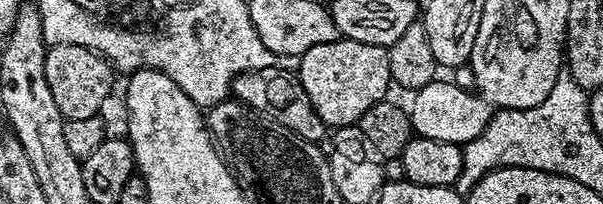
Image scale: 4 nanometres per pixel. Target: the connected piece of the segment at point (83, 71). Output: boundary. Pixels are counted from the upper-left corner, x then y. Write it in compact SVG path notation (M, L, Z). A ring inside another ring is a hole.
M54 45L47 48L44 73L46 85L54 96L54 105L58 105L65 120L100 115L100 106L107 101L114 80L114 72L108 60L90 49L82 49L82 45Z

